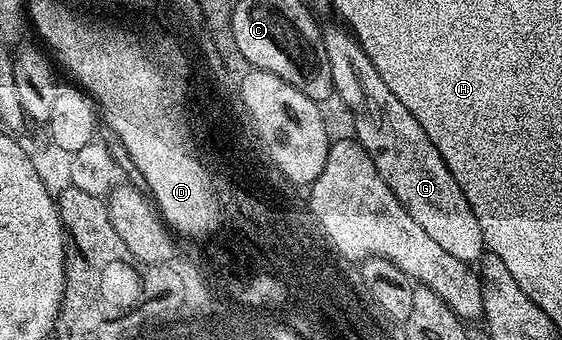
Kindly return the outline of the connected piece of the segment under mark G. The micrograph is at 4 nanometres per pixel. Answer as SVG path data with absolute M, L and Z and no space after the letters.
M345 26L322 27L324 53L328 53L328 65L332 65L332 81L334 94L342 98L344 105L351 110L355 122L354 138L358 144L372 157L372 165L384 177L388 189L404 205L408 217L437 241L452 257L460 257L460 261L474 265L484 254L484 244L480 233L480 221L476 221L476 213L472 213L472 205L468 205L468 197L456 185L456 177L444 165L444 157L440 157L440 149L428 141L428 133L420 129L420 121L400 105L396 93L384 85L380 73L376 73L376 65L368 61L364 49Z

